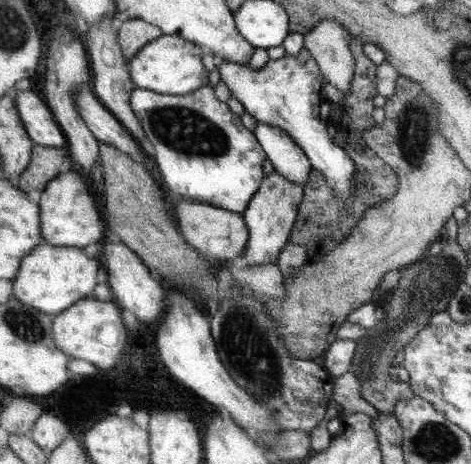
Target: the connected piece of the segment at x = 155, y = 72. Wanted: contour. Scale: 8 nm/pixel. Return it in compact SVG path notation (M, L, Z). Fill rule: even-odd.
M162 34L138 51L129 61L129 73L136 88L166 95L184 95L208 84L208 71L202 67L202 55L208 49L176 35Z

